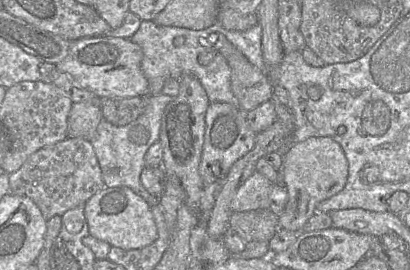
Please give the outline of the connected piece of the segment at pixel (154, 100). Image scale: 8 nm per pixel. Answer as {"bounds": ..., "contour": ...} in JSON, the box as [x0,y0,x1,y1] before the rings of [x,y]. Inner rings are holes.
{"bounds":[91,93,174,208],"contour":[[[160,93],[150,96],[144,112],[133,122],[125,126],[116,126],[102,120],[91,139],[106,187],[126,186],[141,197],[151,208],[159,204],[160,197],[149,193],[141,183],[140,175],[145,167],[145,154],[149,147],[159,140],[161,118],[166,106],[174,97]]]}

